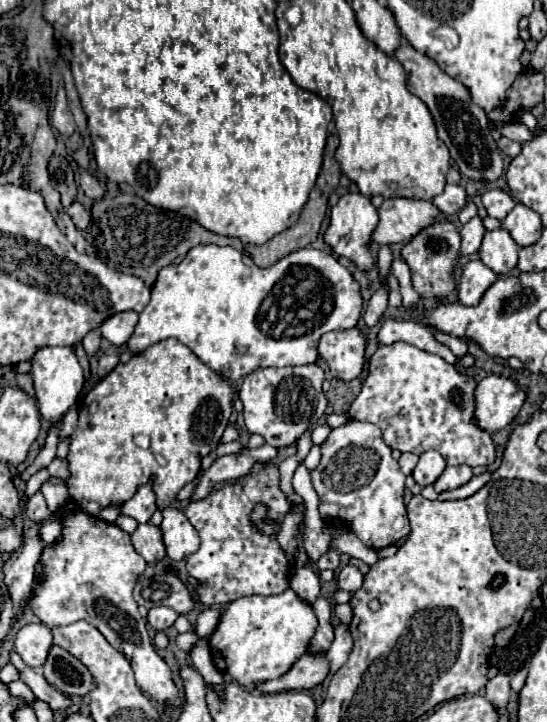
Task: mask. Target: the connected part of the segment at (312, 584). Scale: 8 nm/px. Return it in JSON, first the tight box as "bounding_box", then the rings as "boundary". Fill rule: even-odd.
{"bounding_box":[290,563,320,603],"boundary":[[[306,563],[306,565],[298,567],[298,569],[292,573],[290,587],[292,587],[302,599],[308,599],[308,603],[314,603],[316,597],[320,595],[320,577],[318,577],[316,569],[314,569],[310,563]]]}

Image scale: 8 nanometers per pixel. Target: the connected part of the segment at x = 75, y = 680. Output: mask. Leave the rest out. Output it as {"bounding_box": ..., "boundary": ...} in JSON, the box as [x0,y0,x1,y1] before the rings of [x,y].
{"bounding_box":[44,645,92,697],"boundary":[[[58,645],[50,647],[48,659],[44,663],[44,677],[52,687],[70,697],[84,697],[92,689],[90,671],[76,657],[72,657],[66,649]]]}

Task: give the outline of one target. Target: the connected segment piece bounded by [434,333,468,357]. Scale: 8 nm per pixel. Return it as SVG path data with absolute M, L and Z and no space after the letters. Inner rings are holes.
M436 333L434 339L440 341L442 345L446 345L456 357L462 357L466 353L466 349L468 349L468 343L464 343L464 339L452 339L450 335L444 335L444 333Z

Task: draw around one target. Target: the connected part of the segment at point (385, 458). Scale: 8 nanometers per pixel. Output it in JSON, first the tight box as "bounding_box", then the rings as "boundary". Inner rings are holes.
{"bounding_box":[312,419,410,551],"boundary":[[[350,419],[332,429],[320,449],[322,459],[320,467],[312,471],[312,485],[318,493],[320,515],[324,519],[338,517],[362,539],[366,547],[374,551],[394,545],[410,535],[404,503],[406,475],[400,471],[398,461],[392,459],[392,449],[384,443],[380,427]],[[334,471],[336,487],[332,479]]]}

